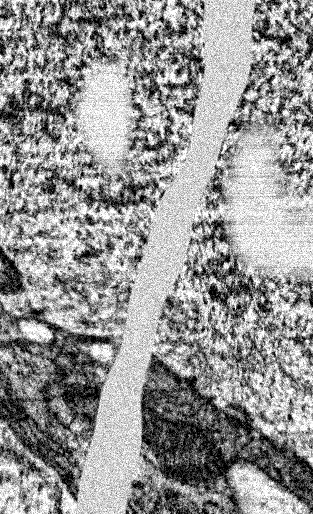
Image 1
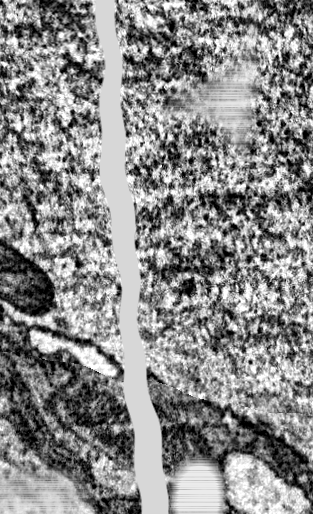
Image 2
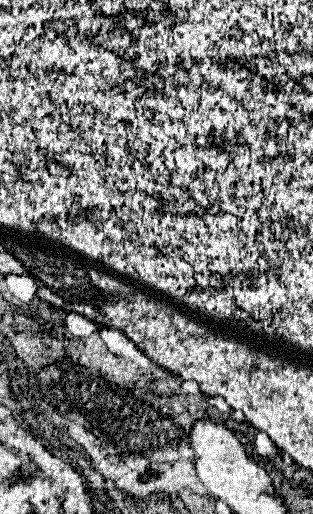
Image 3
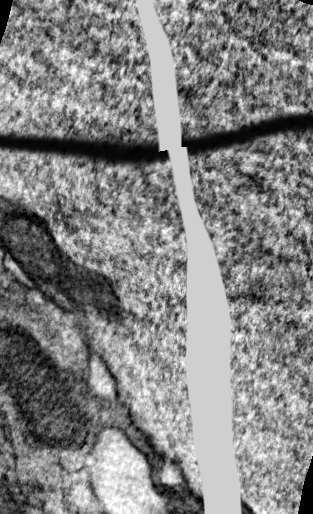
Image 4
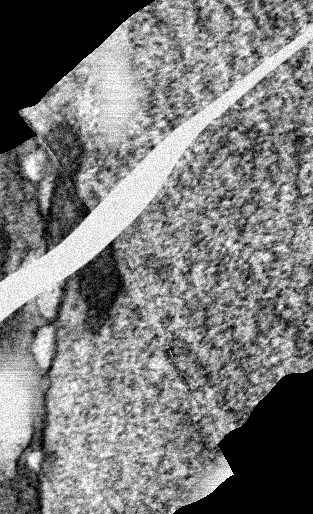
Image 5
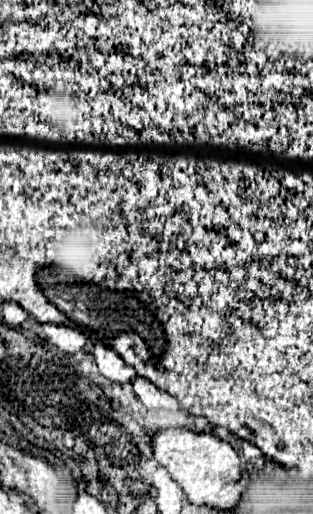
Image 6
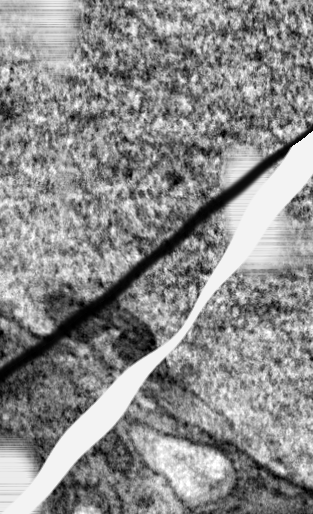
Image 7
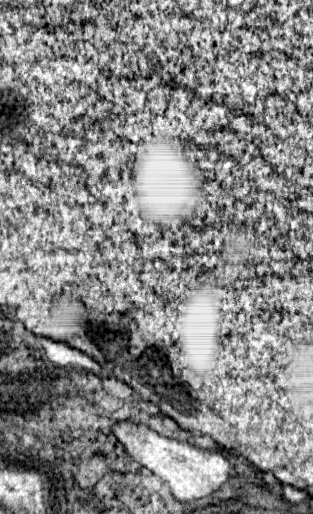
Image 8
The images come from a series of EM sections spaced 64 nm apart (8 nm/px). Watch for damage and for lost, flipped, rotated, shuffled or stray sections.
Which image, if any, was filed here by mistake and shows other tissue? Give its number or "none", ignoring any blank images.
none

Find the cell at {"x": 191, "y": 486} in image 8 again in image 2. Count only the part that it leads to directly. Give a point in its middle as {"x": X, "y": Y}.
{"x": 252, "y": 488}

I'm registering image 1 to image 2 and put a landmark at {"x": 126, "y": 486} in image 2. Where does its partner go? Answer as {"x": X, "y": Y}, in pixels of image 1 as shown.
{"x": 152, "y": 488}

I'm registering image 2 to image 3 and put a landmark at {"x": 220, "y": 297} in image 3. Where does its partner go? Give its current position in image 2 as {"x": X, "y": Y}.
{"x": 224, "y": 268}

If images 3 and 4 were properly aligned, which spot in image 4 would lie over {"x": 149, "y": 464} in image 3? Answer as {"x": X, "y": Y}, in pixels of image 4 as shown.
{"x": 59, "y": 458}

